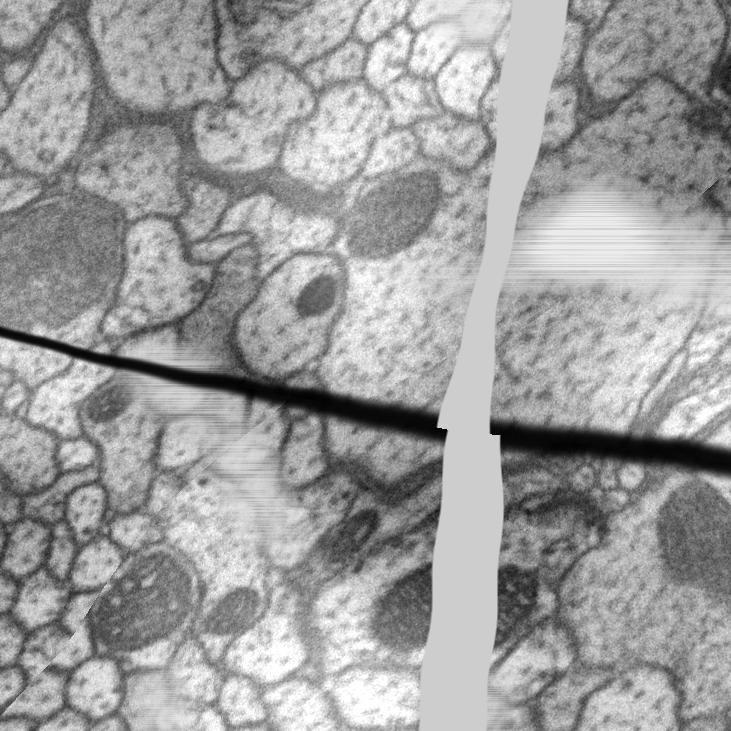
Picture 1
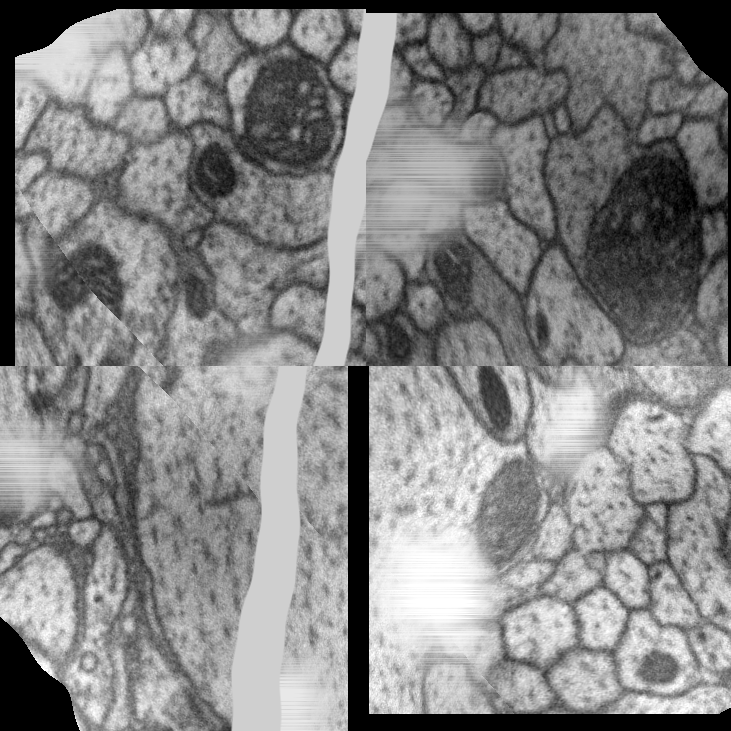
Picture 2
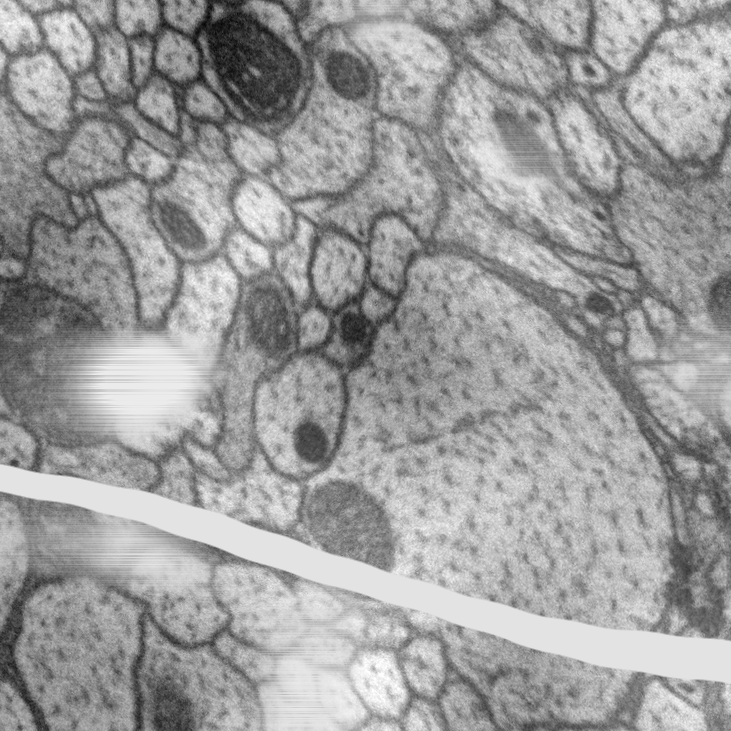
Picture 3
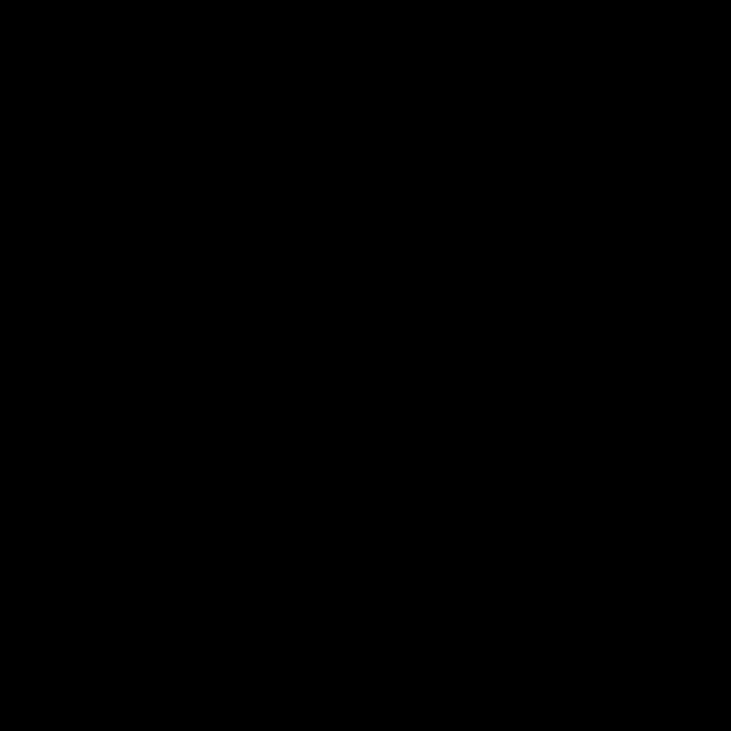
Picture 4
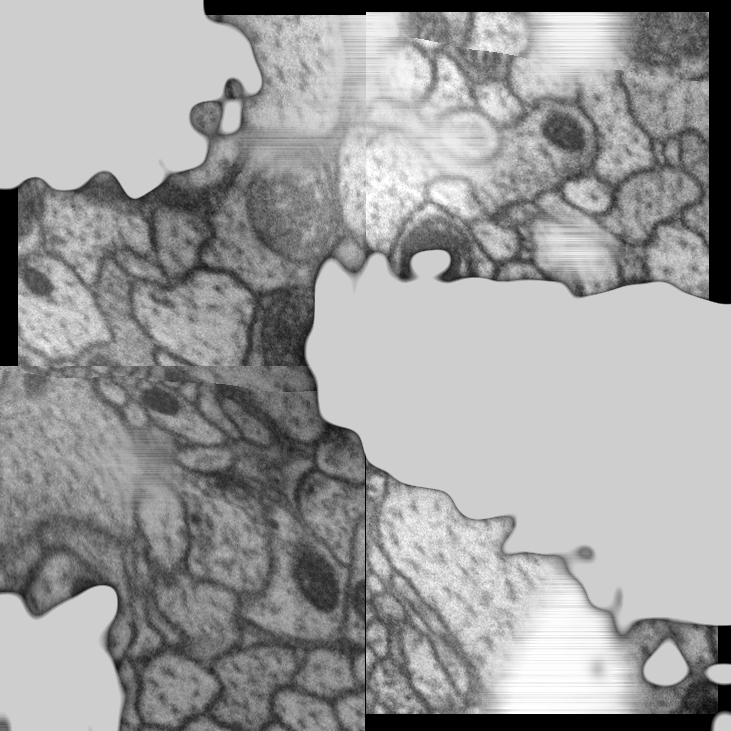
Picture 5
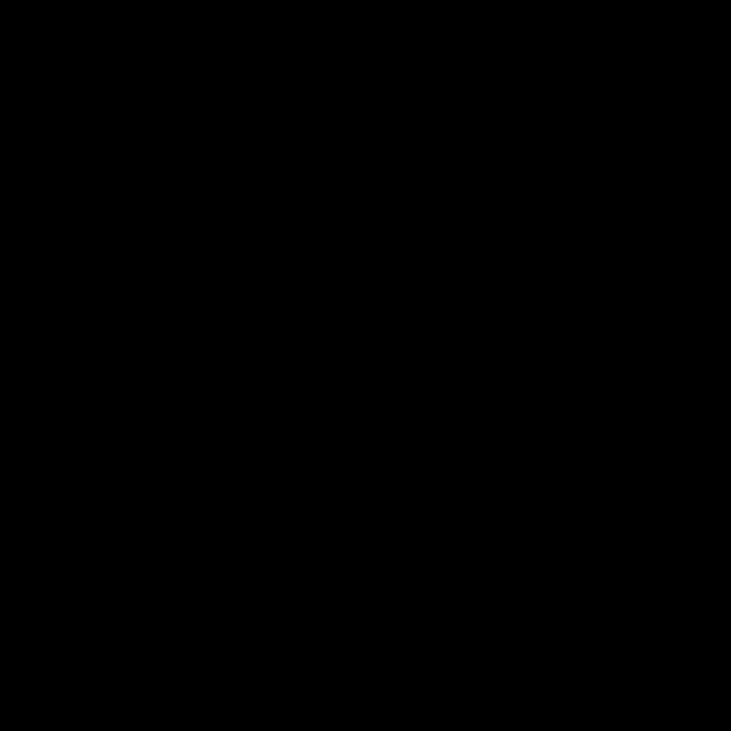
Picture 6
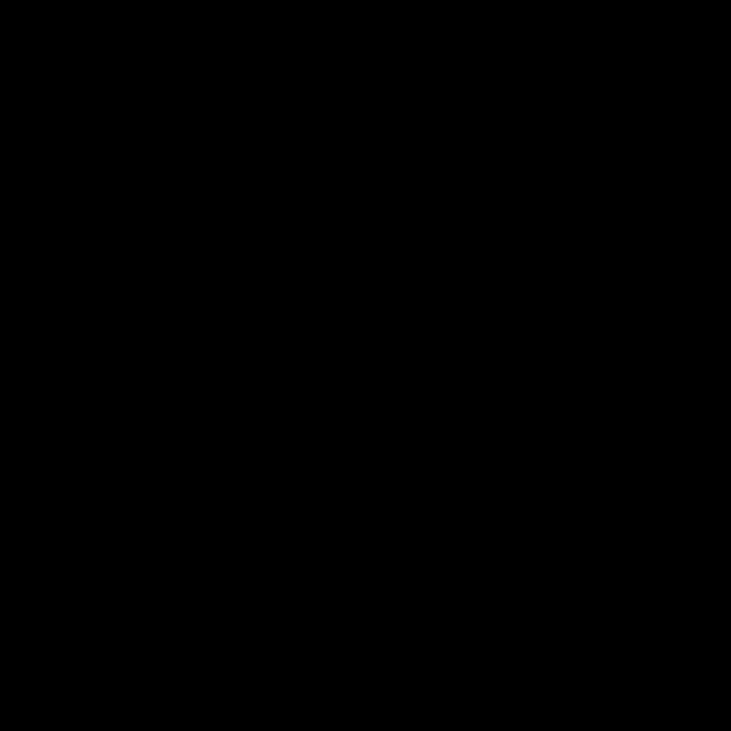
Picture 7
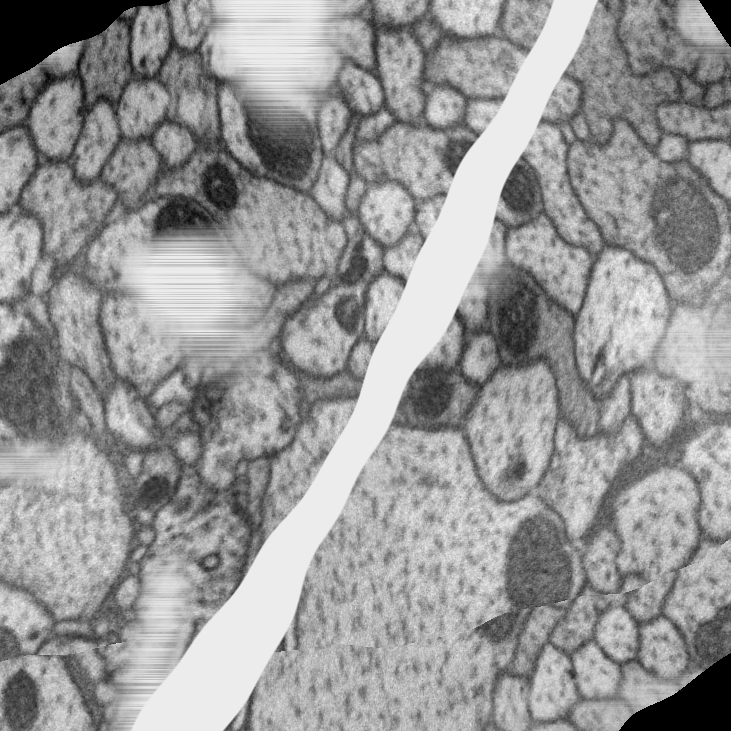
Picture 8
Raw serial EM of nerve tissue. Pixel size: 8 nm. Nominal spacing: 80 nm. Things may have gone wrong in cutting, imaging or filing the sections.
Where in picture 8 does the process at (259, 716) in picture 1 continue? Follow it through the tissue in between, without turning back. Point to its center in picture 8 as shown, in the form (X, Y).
(133, 166)

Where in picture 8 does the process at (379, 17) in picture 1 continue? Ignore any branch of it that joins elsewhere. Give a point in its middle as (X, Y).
(661, 649)

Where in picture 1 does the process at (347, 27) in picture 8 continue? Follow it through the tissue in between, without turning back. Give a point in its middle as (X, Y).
(61, 549)

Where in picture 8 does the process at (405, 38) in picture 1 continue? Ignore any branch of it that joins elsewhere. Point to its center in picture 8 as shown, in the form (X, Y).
(618, 633)

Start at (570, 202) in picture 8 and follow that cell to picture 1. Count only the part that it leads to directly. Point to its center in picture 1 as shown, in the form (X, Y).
(55, 407)

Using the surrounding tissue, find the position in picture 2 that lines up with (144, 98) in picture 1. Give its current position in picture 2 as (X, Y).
(716, 393)

